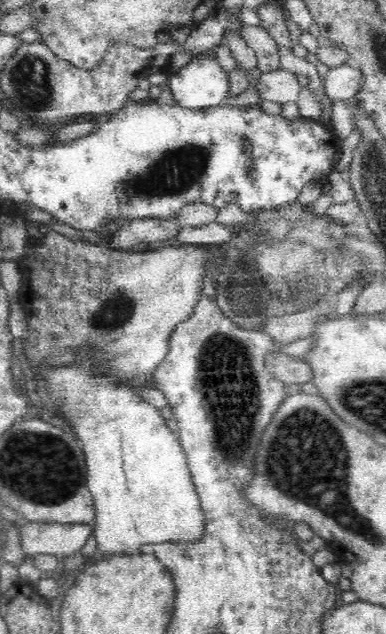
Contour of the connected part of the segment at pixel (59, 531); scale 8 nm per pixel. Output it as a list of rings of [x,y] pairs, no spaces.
[[[29,523],[21,528],[25,554],[51,554],[59,561],[79,554],[93,536],[93,523]]]

